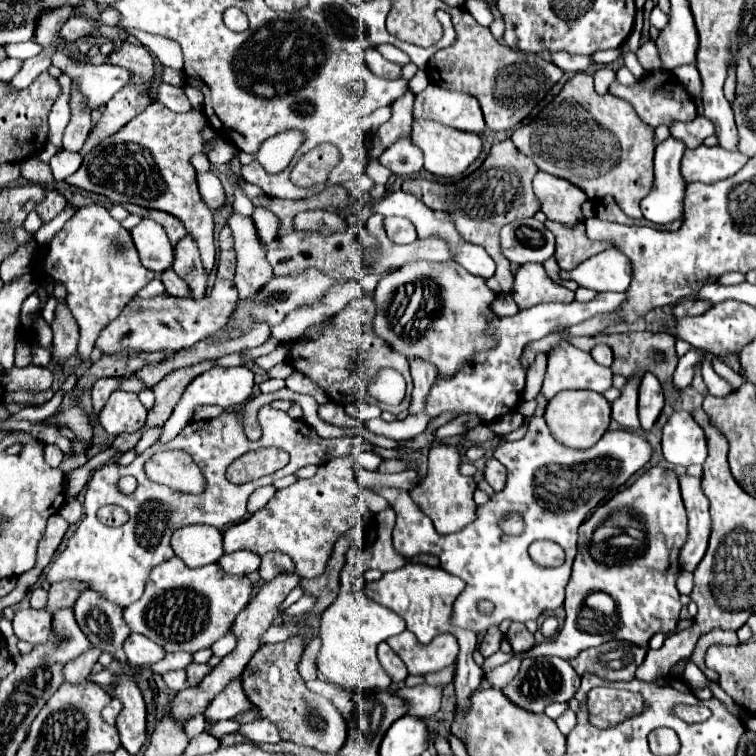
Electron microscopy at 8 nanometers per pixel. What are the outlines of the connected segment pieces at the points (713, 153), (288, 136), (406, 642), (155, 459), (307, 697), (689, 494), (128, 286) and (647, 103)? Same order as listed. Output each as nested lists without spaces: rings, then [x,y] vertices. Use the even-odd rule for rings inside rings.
[[[698,146],[694,150],[686,150],[682,158],[682,176],[686,182],[704,182],[712,184],[734,176],[748,162],[748,156],[740,152],[730,152],[720,146],[708,148]]]
[[[284,132],[284,134],[278,134],[276,138],[268,138],[268,142],[260,146],[260,152],[256,154],[256,158],[244,152],[240,152],[238,158],[240,158],[240,164],[250,164],[252,160],[258,160],[268,174],[280,174],[284,168],[288,168],[300,144],[302,144],[300,132]]]
[[[404,630],[386,642],[396,650],[410,674],[438,672],[454,664],[458,656],[458,640],[452,634],[440,634],[430,644],[420,644],[410,630]]]
[[[168,450],[154,454],[144,464],[144,472],[150,480],[186,494],[200,494],[206,486],[200,468],[184,450]]]
[[[298,636],[288,638],[282,644],[264,644],[248,662],[242,672],[242,686],[248,700],[260,710],[262,718],[278,726],[280,738],[310,746],[320,752],[336,754],[344,746],[346,722],[330,700],[310,692],[298,672],[298,662],[304,652],[304,642]],[[316,714],[316,718],[312,718]]]
[[[678,474],[678,482],[680,482],[686,512],[688,512],[688,530],[690,530],[690,538],[680,552],[680,566],[686,572],[694,572],[708,548],[708,540],[712,532],[710,504],[702,492],[700,478]]]
[[[98,204],[80,208],[64,228],[56,232],[44,252],[42,270],[48,278],[64,284],[68,290],[66,304],[80,326],[78,352],[82,358],[90,358],[100,330],[112,322],[134,294],[156,274],[140,264],[128,230],[124,230],[120,222],[116,222],[108,210]]]
[[[672,70],[648,72],[642,80],[638,80],[632,86],[624,86],[618,80],[614,80],[610,86],[610,94],[626,98],[634,106],[640,120],[644,120],[644,124],[648,124],[650,128],[658,128],[660,124],[670,128],[672,122],[692,122],[692,118],[698,116],[692,96],[684,90],[684,86],[680,84],[680,80]]]

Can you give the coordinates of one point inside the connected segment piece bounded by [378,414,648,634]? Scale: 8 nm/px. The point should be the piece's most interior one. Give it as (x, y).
(554, 488)

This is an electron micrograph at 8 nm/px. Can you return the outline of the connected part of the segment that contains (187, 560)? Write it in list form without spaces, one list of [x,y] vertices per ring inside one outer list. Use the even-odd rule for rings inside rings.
[[[194,524],[176,530],[172,534],[172,548],[188,568],[218,562],[218,558],[224,554],[220,530],[206,524]]]

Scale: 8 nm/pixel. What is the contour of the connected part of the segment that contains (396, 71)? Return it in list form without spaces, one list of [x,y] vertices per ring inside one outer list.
[[[368,48],[364,52],[364,58],[366,58],[366,66],[380,78],[400,78],[402,76],[402,68],[390,60],[386,60],[376,48]]]

